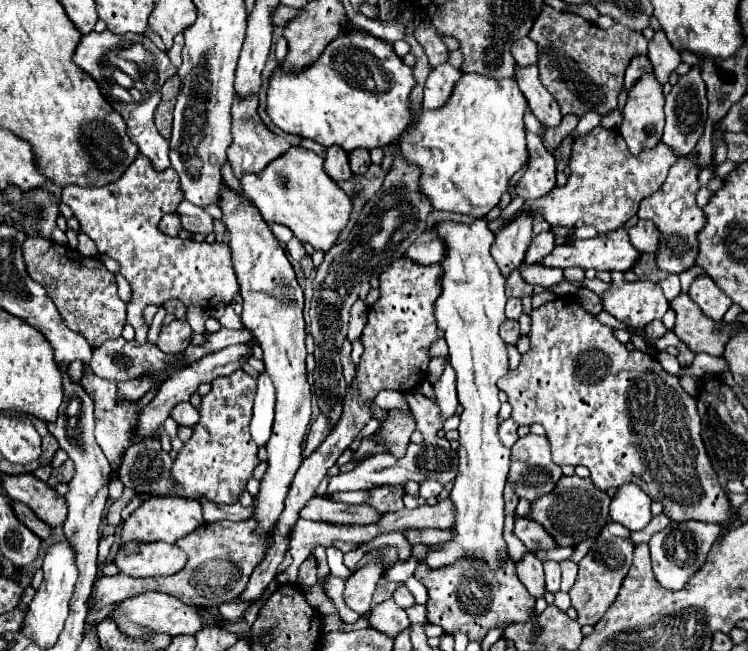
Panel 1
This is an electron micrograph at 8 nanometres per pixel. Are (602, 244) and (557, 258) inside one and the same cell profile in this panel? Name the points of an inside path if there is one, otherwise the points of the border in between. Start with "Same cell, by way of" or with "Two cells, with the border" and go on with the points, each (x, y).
Same cell, by way of (563, 264)

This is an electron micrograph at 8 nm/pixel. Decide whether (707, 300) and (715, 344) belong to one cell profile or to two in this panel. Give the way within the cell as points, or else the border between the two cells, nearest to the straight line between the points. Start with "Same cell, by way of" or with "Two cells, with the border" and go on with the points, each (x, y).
Two cells, with the border (688, 293), (689, 297), (701, 308), (701, 311), (707, 317), (709, 317), (709, 319), (712, 319), (714, 322), (721, 322), (723, 320)

